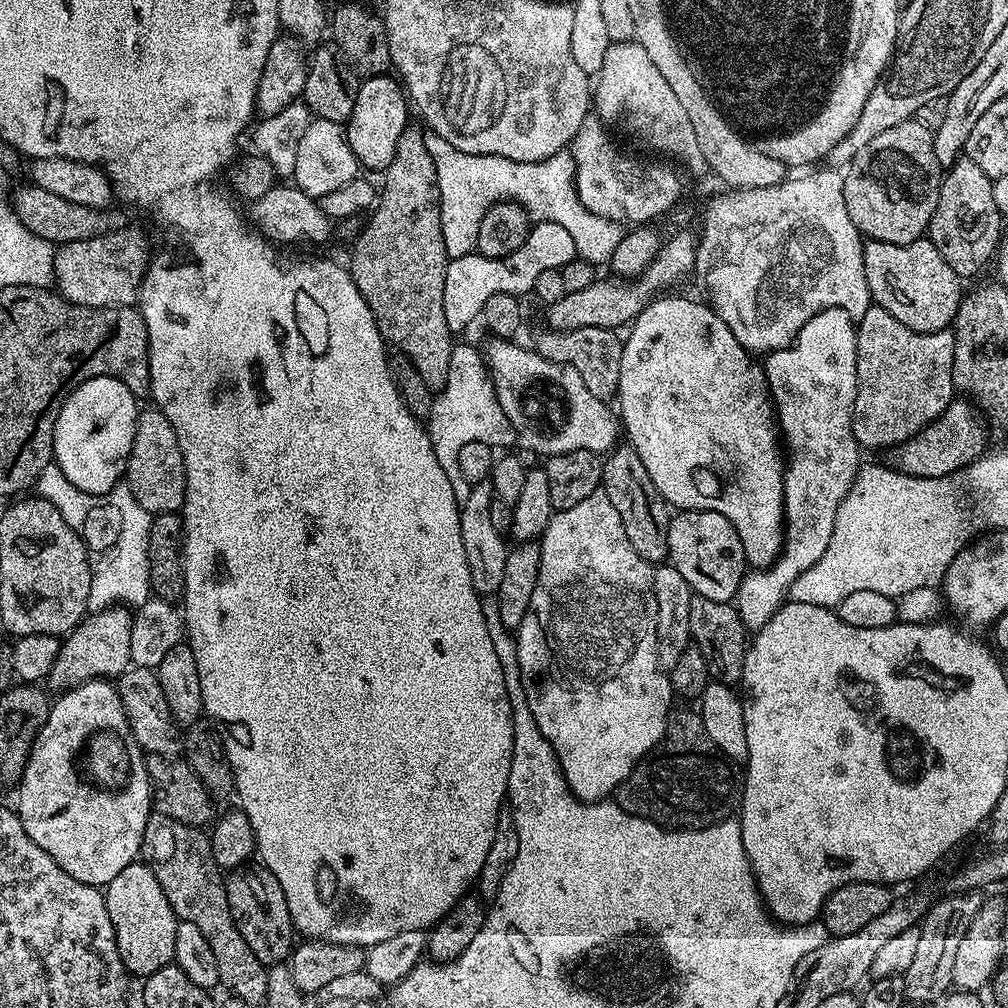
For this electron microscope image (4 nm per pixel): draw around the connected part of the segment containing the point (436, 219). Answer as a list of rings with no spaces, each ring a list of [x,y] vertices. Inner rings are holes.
[[[415,126],[402,130],[394,158],[388,168],[383,169],[384,188],[379,189],[374,211],[367,217],[368,225],[360,232],[352,257],[346,260],[346,267],[352,274],[354,286],[362,294],[366,306],[376,319],[380,335],[393,349],[407,355],[426,380],[426,386],[433,390],[443,388],[450,370],[450,354],[454,347],[454,334],[448,325],[446,289],[448,286],[448,261],[446,242],[442,242],[440,225],[440,195],[436,185],[434,162],[430,150],[426,150],[425,133]]]

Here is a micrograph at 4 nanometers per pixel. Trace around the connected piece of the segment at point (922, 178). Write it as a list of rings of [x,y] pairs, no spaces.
[[[920,118],[882,130],[852,158],[844,172],[844,197],[850,222],[868,240],[909,244],[928,231],[929,209],[940,196],[942,169],[934,154],[934,132]]]

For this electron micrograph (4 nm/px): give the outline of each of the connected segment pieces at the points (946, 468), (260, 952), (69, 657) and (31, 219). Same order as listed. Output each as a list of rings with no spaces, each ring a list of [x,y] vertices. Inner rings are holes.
[[[953,398],[937,420],[930,422],[906,442],[891,449],[887,453],[887,463],[897,472],[905,472],[907,476],[955,477],[961,470],[967,469],[969,464],[973,464],[974,461],[985,455],[989,447],[987,446],[987,431],[989,432],[989,429],[986,427],[985,417],[981,415],[977,405],[971,399]]]
[[[232,870],[227,873],[224,889],[230,902],[230,914],[234,918],[234,926],[238,926],[238,934],[246,938],[246,946],[254,950],[254,954],[265,964],[282,964],[289,959],[294,949],[294,929],[290,910],[283,903],[277,902],[268,908],[268,888],[249,870]]]
[[[113,606],[85,615],[80,625],[63,637],[50,677],[50,683],[56,690],[77,688],[88,680],[116,678],[128,671],[132,664],[130,630],[133,613],[124,608],[127,607]]]
[[[33,184],[13,191],[13,212],[27,228],[42,239],[53,244],[69,244],[74,241],[88,241],[90,238],[102,237],[108,233],[121,232],[125,229],[124,214],[113,206],[88,207],[78,203],[66,202],[60,195],[51,194]]]

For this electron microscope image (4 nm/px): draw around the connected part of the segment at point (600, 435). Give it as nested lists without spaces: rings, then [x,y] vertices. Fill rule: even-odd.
[[[508,338],[489,339],[486,364],[490,369],[496,397],[517,436],[541,458],[566,454],[570,450],[590,450],[607,454],[617,447],[622,436],[622,424],[617,413],[598,399],[582,382],[582,374],[574,366],[554,362],[543,351],[531,352],[519,348]],[[536,384],[544,384],[544,404],[536,404]]]

